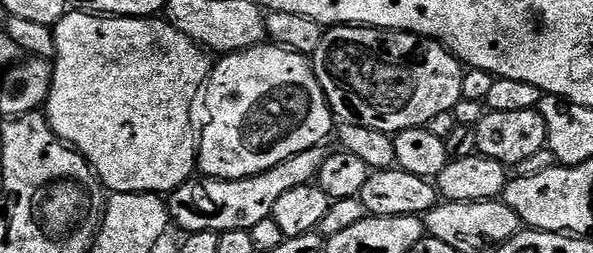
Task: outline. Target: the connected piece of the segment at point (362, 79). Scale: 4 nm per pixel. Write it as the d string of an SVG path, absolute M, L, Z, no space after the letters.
M332 26L325 31L310 63L326 94L332 115L340 124L366 126L370 130L395 134L411 128L423 128L430 118L451 112L462 99L465 69L459 60L436 40L426 40L413 32L394 32L367 26Z

